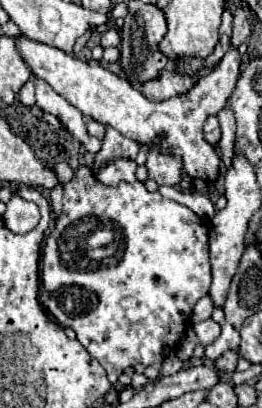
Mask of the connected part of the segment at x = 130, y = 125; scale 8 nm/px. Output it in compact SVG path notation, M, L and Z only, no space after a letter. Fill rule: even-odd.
M24 36L16 40L16 46L26 64L30 66L32 74L46 80L82 114L94 118L100 124L110 124L120 134L138 142L140 146L152 148L154 140L158 140L156 148L162 154L172 154L182 160L184 174L192 178L202 178L206 182L216 182L220 174L220 154L210 142L206 142L202 128L210 114L218 114L226 106L226 100L234 90L240 68L240 54L236 48L230 48L220 60L220 64L208 76L200 78L188 92L162 102L154 102L142 92L138 92L126 78L118 78L114 72L100 64L88 64L54 46L34 42Z

